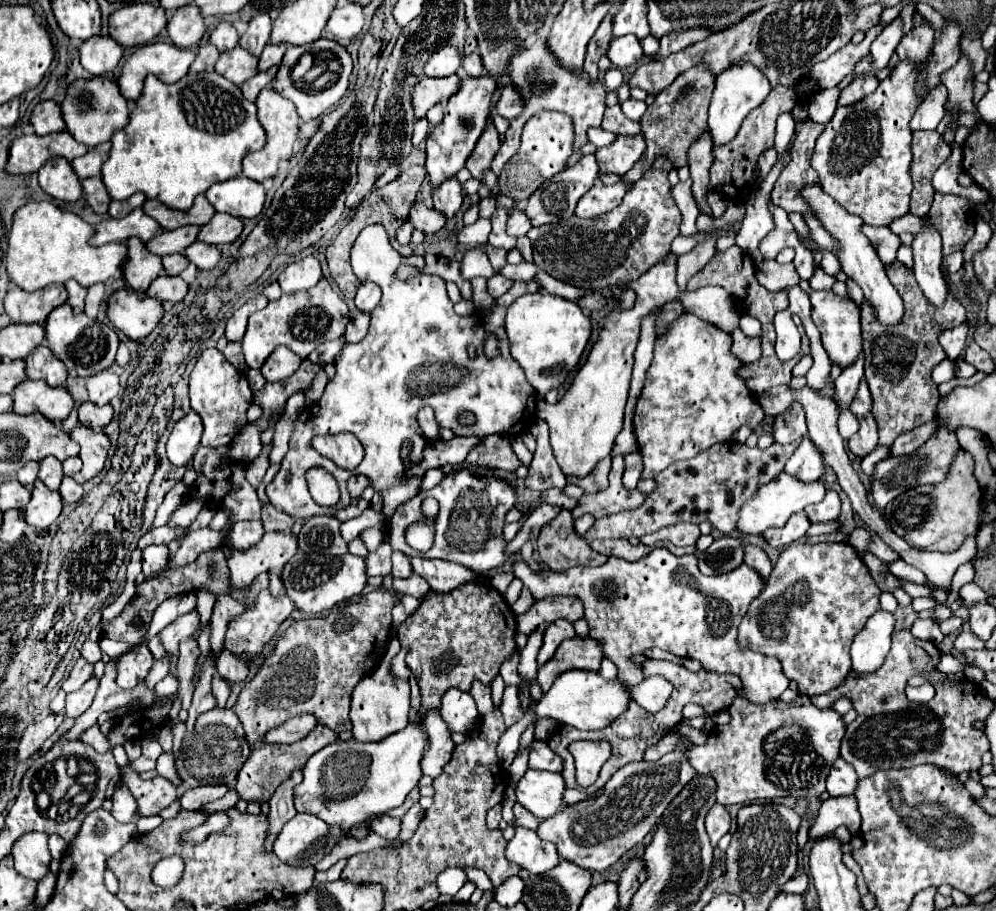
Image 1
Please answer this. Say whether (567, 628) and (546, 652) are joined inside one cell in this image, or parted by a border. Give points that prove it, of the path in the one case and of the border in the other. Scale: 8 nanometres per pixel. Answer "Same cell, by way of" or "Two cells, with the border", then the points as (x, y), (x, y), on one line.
Same cell, by way of (549, 641)

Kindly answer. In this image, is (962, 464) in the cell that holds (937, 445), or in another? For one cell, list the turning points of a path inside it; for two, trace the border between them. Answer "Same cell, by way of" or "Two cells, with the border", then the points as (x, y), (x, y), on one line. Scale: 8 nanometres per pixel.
Two cells, with the border (886, 506), (909, 489), (914, 489), (919, 485), (935, 484), (943, 481), (950, 469), (952, 458), (956, 455), (956, 450), (960, 448)

